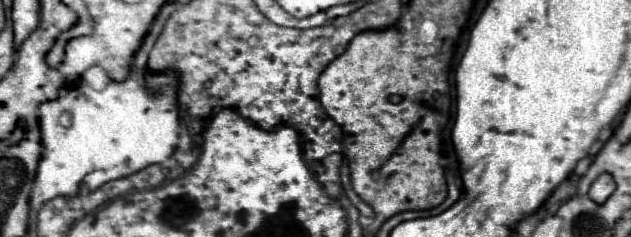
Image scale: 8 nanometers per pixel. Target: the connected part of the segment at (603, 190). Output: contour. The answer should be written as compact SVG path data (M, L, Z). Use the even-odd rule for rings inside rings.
M603 173L603 175L599 175L599 177L593 181L593 185L591 185L591 189L589 189L589 199L595 201L597 205L603 205L613 191L615 191L615 181L613 181L613 177L611 177L609 173Z

